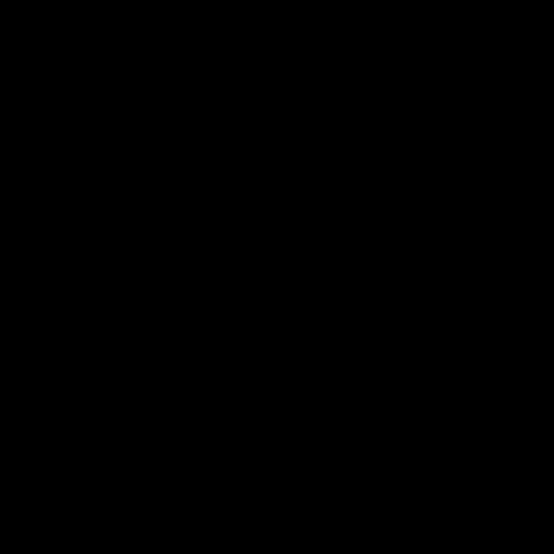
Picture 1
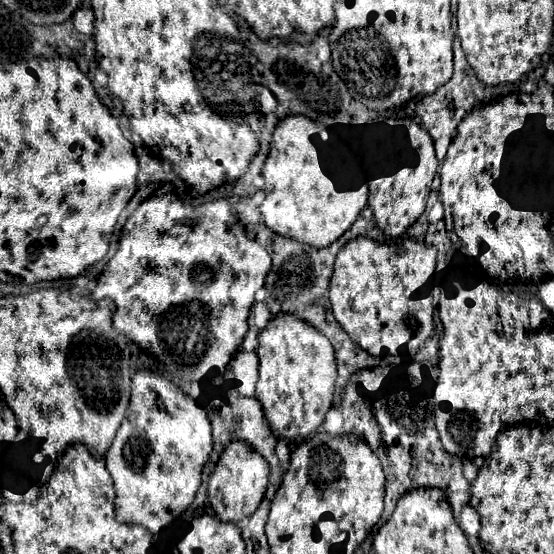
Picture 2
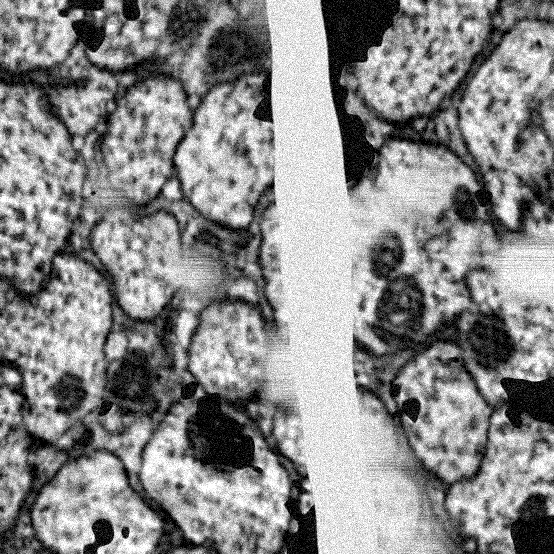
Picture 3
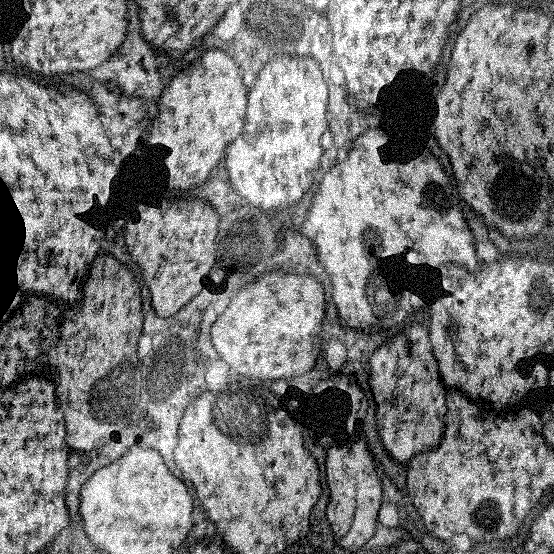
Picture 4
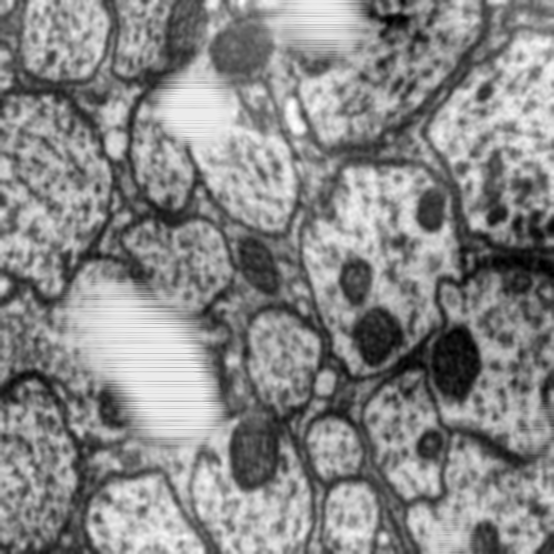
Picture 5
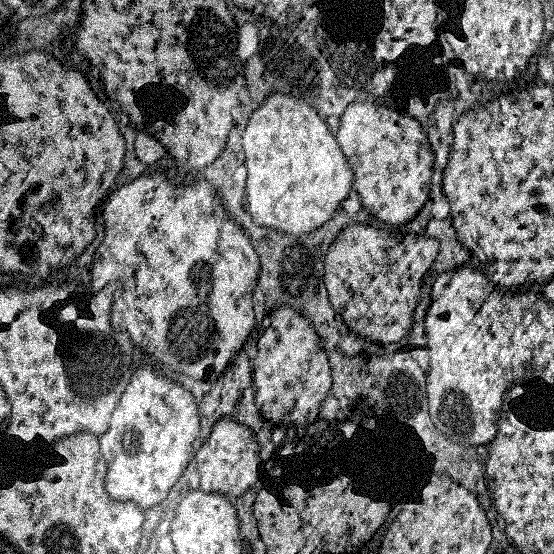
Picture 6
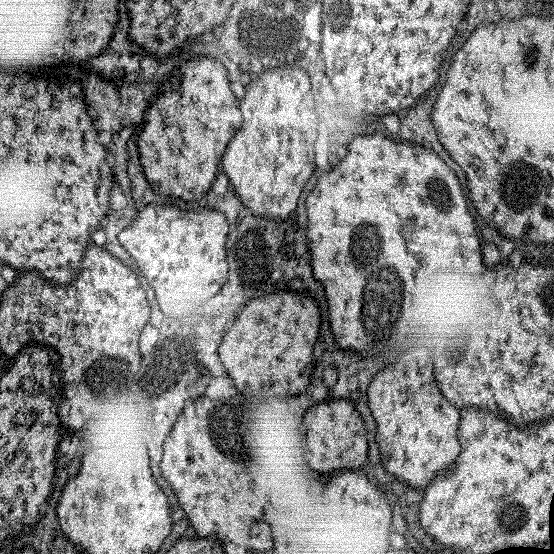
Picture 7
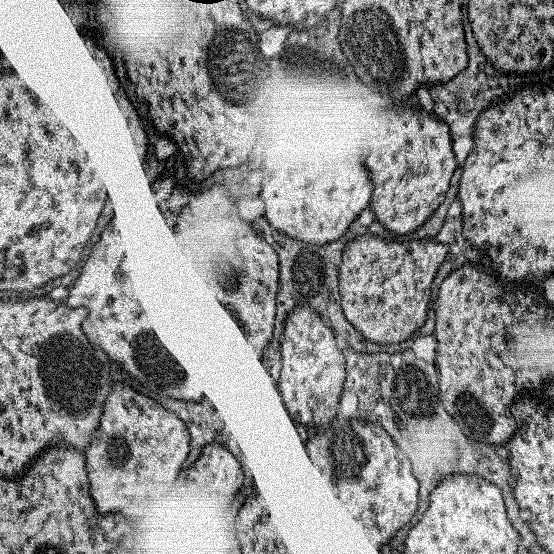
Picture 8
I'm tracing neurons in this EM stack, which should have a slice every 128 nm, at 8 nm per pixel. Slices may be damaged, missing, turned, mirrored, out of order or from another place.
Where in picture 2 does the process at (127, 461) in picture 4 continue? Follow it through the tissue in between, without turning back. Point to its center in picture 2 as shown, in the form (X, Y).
(426, 551)

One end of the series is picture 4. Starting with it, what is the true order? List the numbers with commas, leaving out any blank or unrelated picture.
4, 7, 3, 5, 6, 8, 2

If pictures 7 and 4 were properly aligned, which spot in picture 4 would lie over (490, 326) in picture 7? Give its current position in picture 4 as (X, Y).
(479, 323)

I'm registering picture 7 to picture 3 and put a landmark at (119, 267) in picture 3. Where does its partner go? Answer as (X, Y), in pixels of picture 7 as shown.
(155, 270)

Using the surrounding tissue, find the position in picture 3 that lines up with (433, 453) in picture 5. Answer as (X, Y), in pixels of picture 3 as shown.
(472, 438)

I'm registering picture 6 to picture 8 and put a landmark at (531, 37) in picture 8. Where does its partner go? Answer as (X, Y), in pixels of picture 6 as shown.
(508, 43)

